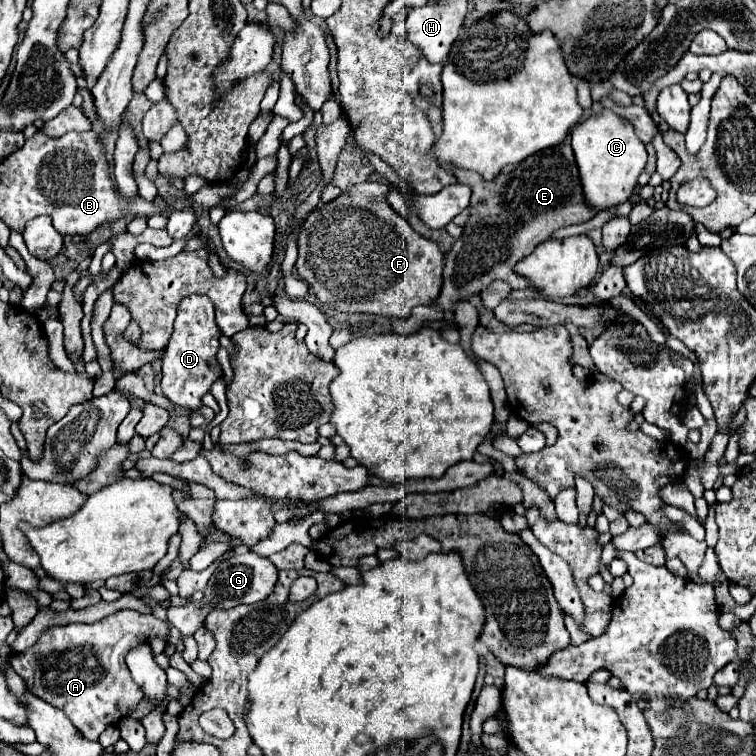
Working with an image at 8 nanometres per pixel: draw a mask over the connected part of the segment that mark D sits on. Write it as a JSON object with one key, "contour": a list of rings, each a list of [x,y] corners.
{"contour":[[[190,295],[178,305],[178,315],[174,321],[174,333],[162,355],[162,391],[178,407],[194,413],[200,409],[202,395],[212,389],[212,385],[222,377],[222,367],[216,359],[220,349],[222,331],[214,321],[214,305],[208,297]]]}

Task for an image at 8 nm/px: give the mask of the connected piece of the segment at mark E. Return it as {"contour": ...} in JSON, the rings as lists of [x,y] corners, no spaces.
{"contour":[[[560,143],[556,147],[544,149],[540,153],[534,153],[526,161],[522,161],[514,171],[508,175],[498,175],[492,181],[482,179],[482,175],[466,169],[458,169],[454,165],[446,165],[454,177],[460,183],[466,183],[472,187],[472,203],[470,203],[470,217],[466,225],[462,227],[462,235],[454,241],[450,253],[446,255],[446,267],[444,267],[444,283],[442,291],[436,299],[436,303],[442,309],[452,309],[452,303],[456,299],[466,299],[470,293],[478,293],[482,287],[488,287],[494,279],[504,279],[512,285],[512,289],[528,289],[530,281],[524,279],[514,271],[514,265],[530,255],[534,247],[542,241],[546,241],[554,231],[568,227],[568,225],[578,225],[584,221],[590,221],[596,211],[586,203],[580,175],[574,163],[574,153],[570,143]]]}

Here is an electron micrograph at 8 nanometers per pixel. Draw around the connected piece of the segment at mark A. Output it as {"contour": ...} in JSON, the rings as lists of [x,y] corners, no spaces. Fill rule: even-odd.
{"contour":[[[124,609],[90,625],[70,623],[48,629],[28,651],[12,653],[10,665],[24,677],[34,695],[64,711],[86,739],[98,741],[108,725],[116,725],[126,709],[134,709],[144,697],[126,669],[126,653],[152,637],[168,641],[168,633],[170,625],[154,615]]]}

